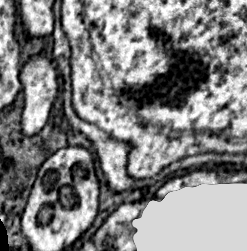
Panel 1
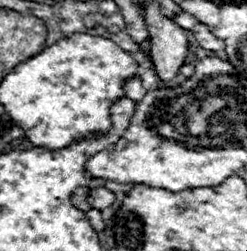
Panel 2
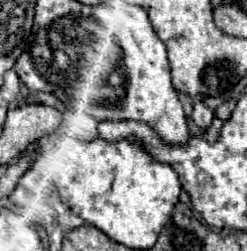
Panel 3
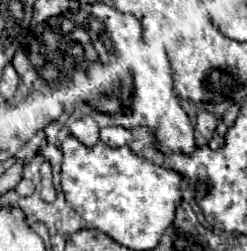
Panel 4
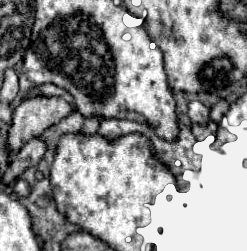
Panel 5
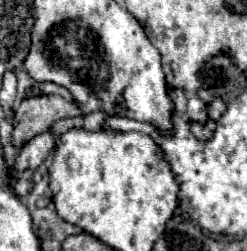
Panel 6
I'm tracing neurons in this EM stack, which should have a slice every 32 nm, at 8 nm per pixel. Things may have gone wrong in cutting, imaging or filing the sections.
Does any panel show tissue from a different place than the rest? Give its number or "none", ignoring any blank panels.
1

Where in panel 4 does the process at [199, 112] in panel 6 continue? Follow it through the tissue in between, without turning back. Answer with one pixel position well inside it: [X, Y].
[206, 123]

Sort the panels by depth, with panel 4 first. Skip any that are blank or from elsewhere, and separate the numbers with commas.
4, 3, 2, 5, 6

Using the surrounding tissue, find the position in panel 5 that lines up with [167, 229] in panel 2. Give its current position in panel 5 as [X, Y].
[200, 44]

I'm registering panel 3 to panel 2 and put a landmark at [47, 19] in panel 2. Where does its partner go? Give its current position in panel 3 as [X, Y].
[60, 233]

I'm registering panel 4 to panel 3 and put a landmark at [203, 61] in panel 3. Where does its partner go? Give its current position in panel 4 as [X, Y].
[206, 64]

